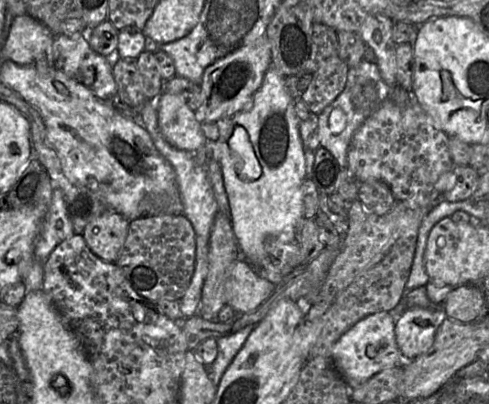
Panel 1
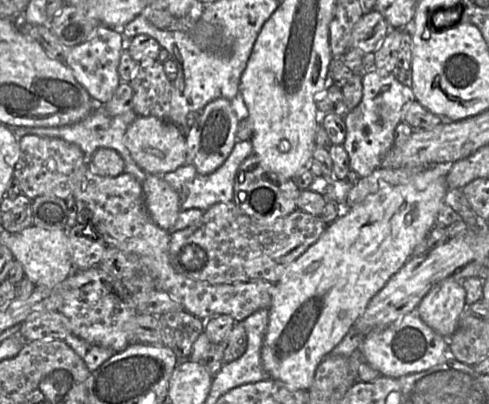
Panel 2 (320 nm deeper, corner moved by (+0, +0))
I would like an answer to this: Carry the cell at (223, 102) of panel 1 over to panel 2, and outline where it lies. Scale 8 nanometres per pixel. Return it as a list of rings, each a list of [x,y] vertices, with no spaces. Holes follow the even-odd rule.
[[[216,98],[204,106],[199,118],[185,132],[188,161],[199,174],[211,174],[224,163],[236,143],[237,124],[236,101]]]

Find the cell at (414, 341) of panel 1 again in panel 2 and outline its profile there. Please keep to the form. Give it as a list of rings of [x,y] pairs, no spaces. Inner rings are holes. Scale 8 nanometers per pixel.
[[[447,277],[430,289],[415,311],[424,323],[449,340],[466,309],[465,298],[466,291],[462,282]]]

